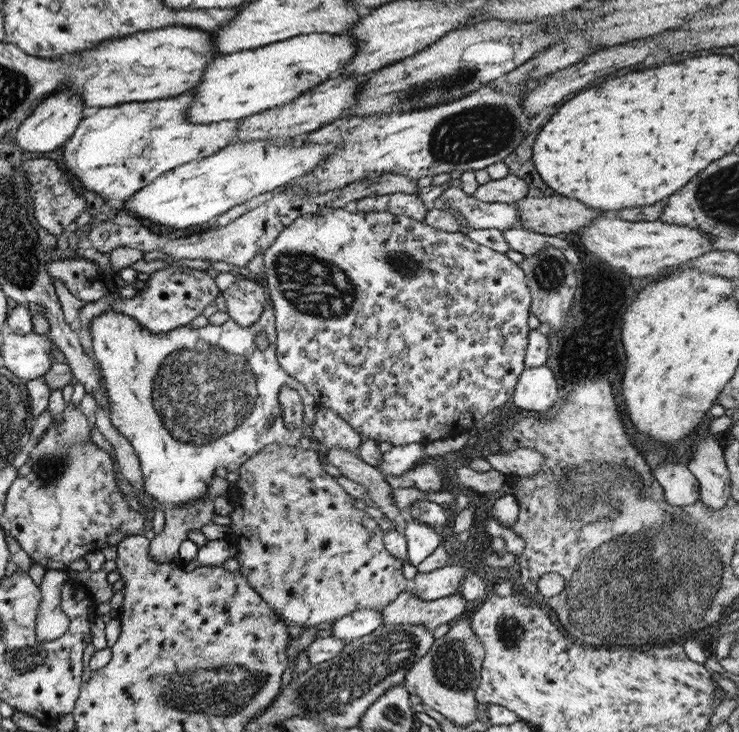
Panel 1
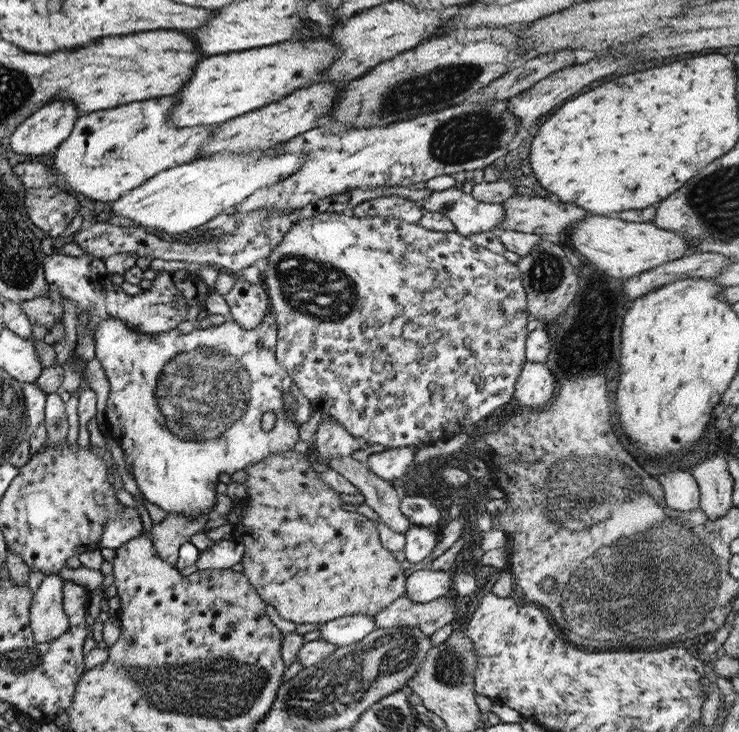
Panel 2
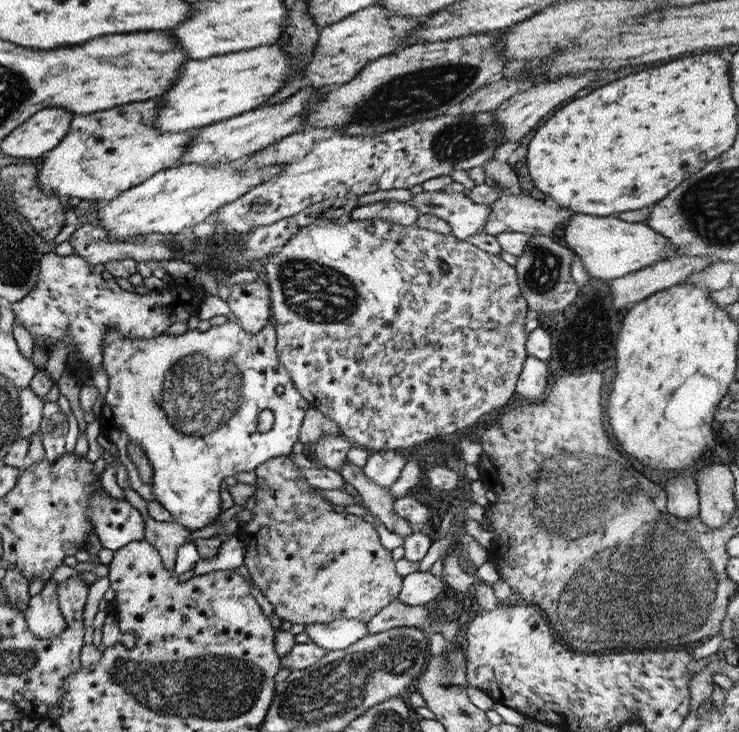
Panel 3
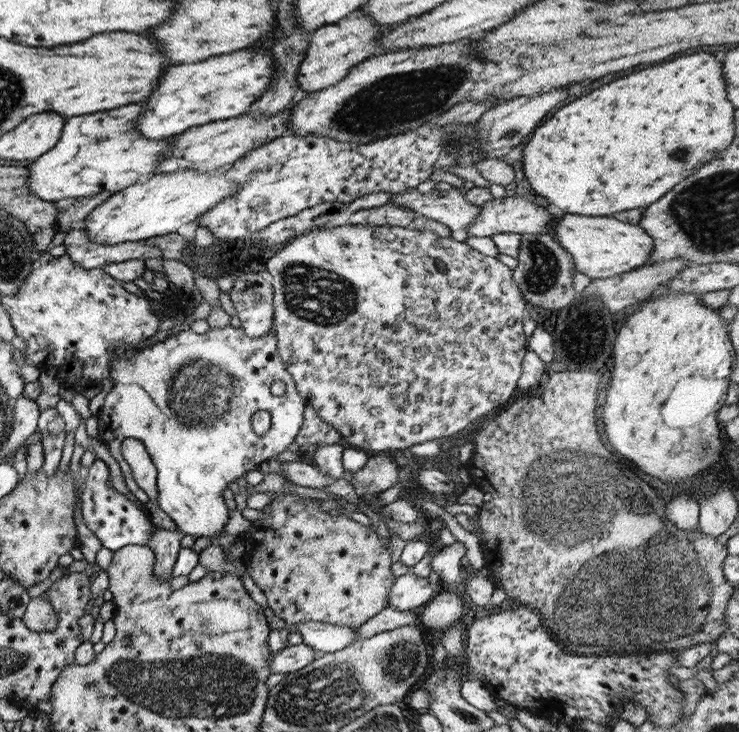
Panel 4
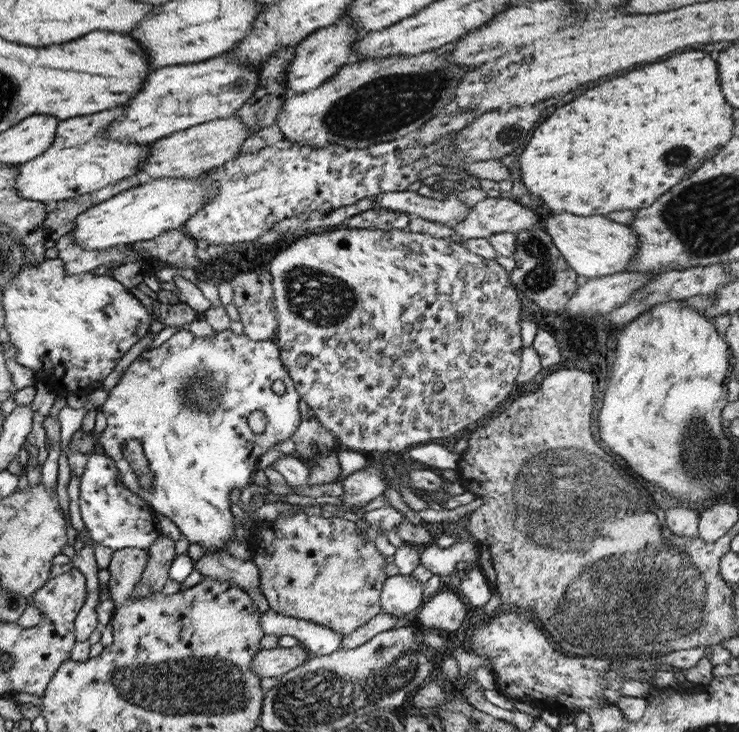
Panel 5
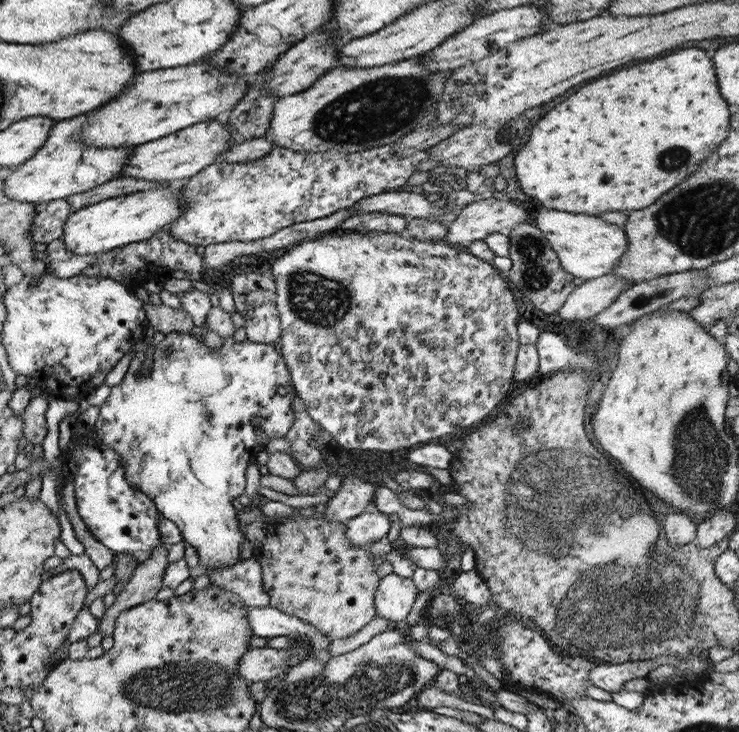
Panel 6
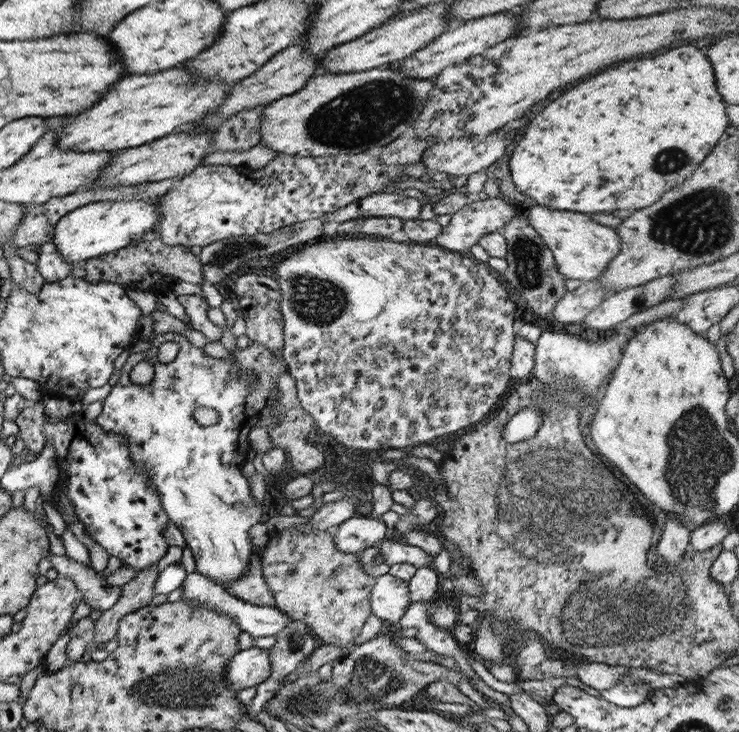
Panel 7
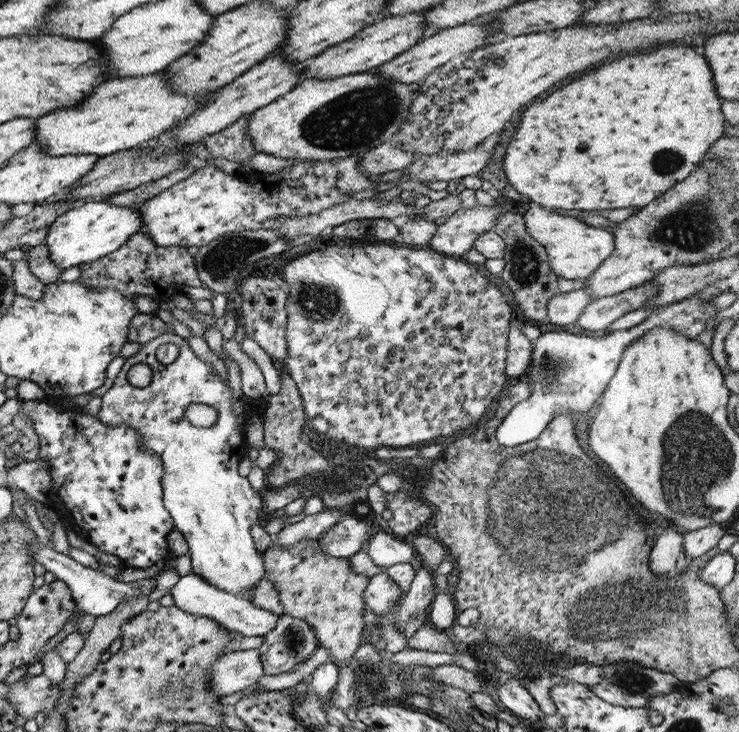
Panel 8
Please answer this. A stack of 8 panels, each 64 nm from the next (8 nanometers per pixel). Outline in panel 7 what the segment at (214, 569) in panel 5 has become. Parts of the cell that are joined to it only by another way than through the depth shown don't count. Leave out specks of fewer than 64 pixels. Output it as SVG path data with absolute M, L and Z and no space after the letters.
M257 558L249 560L249 566L241 578L237 578L235 582L223 584L223 588L227 593L245 603L275 608L273 595L265 585Z

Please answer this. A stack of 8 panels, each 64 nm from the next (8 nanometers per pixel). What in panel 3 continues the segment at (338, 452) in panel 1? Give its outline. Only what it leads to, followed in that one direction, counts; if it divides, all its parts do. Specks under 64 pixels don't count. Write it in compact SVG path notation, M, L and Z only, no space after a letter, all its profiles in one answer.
M344 462L338 473L357 490L369 514L375 515L387 530L398 534L401 538L412 533L415 527L397 516L394 509L396 498L391 495L388 487L375 484L363 474L362 467L353 466L351 463Z

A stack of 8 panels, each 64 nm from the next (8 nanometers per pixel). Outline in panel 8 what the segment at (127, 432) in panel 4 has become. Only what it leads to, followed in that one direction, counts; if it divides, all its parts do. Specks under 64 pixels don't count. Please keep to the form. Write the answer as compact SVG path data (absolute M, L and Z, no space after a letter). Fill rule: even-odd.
M161 334L149 344L143 344L139 351L125 359L120 371L113 379L109 389L101 397L101 407L96 417L105 426L124 424L130 426L138 438L144 452L150 452L160 460L162 473L160 485L162 488L162 503L170 514L174 527L184 536L187 542L189 558L191 558L191 573L203 578L209 586L215 586L217 590L223 590L227 594L233 594L237 598L249 601L249 590L265 578L263 570L262 547L257 546L251 538L250 526L256 524L260 516L260 496L253 492L250 484L244 476L239 474L237 467L245 453L245 436L243 429L249 422L251 414L245 410L242 412L242 423L235 421L235 414L231 410L233 392L227 383L223 383L213 368L208 363L201 361L188 346L182 334ZM171 343L179 348L179 355L167 365L163 365L155 358L155 351L159 346ZM133 364L147 364L152 370L151 382L143 388L135 388L127 384L126 372ZM189 404L205 404L211 406L216 412L216 421L213 426L201 428L189 424L183 410Z

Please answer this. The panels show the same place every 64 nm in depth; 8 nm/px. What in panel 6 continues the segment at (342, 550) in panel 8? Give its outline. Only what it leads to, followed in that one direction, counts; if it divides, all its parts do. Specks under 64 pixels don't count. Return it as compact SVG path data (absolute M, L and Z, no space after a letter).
M373 508L366 509L354 518L350 518L345 522L346 537L350 542L349 546L364 546L372 544L387 534L391 520L389 515L381 513Z

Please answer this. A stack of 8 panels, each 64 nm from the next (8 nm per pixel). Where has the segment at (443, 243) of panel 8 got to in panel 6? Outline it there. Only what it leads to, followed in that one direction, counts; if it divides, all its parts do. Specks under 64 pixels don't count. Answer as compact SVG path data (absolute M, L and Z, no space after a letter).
M496 198L477 199L457 212L455 220L446 227L446 235L441 240L457 248L465 248L470 242L485 238L491 233L509 234L518 224L527 223L527 214L510 200Z

